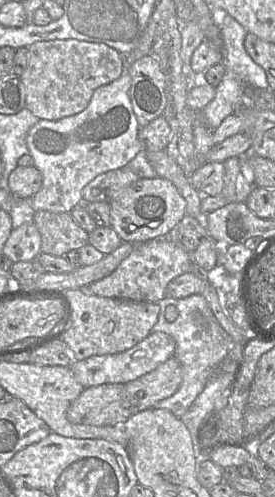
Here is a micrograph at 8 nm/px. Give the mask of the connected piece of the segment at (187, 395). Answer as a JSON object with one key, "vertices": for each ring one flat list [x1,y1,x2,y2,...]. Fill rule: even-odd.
{"vertices":[[192,294,184,298,166,296,158,304,160,313,152,331,164,332,175,340,176,349,173,356,182,367,182,381,172,396,156,402,152,408,167,409,180,418,203,390,214,369,239,344,235,343,220,323,215,320,213,312,202,294],[169,305,175,306,178,311,178,316,173,322,169,322,165,318,165,309]]}

